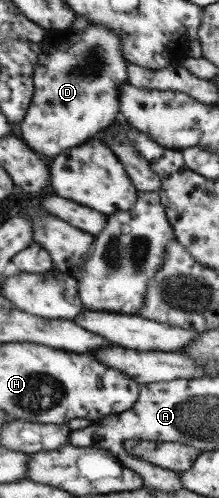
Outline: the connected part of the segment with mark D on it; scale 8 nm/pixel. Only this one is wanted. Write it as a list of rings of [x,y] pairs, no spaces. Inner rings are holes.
[[[91,24],[86,30],[74,32],[66,30],[64,32],[58,30],[48,30],[47,38],[41,44],[42,51],[39,53],[38,66],[35,72],[35,95],[33,96],[32,104],[28,109],[28,113],[24,121],[20,123],[22,140],[27,142],[28,147],[32,148],[40,156],[56,156],[58,157],[62,152],[75,147],[80,147],[82,144],[87,143],[91,139],[99,138],[106,128],[114,124],[122,114],[122,90],[123,84],[128,83],[130,80],[128,67],[130,64],[127,62],[126,57],[123,56],[123,40],[111,28],[102,28],[98,24]]]

